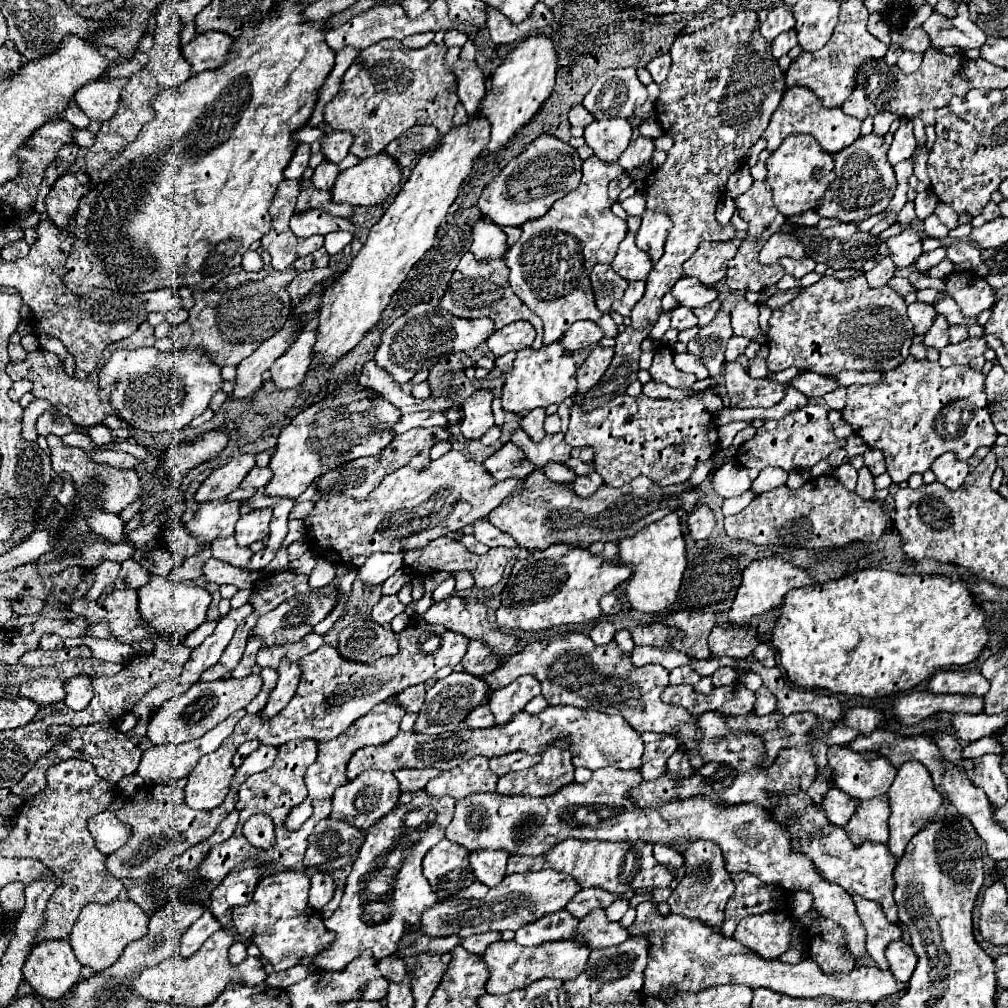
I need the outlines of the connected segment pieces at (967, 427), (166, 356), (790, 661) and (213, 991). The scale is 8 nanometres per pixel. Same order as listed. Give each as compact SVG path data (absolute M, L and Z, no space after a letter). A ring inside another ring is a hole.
M908 357L900 367L884 373L880 385L850 385L842 417L852 425L854 433L860 435L868 447L884 453L886 473L894 483L908 481L912 473L924 473L926 469L930 469L932 461L938 455L948 451L952 451L960 461L968 461L978 447L990 447L998 437L990 421L988 399L984 391L984 373L974 371L968 365L952 365L944 369L928 359L916 361Z
M154 347L144 349L118 349L112 353L110 361L100 371L100 385L112 385L116 383L116 389L112 391L112 405L116 413L132 427L140 427L144 431L180 431L184 429L194 417L198 417L210 403L210 397L220 389L222 377L220 367L208 361L208 357L202 351L170 351L160 353Z
M862 569L850 575L844 575L842 579L834 579L828 583L816 583L816 585L808 585L808 587L800 587L800 589L792 589L786 593L784 603L780 607L780 615L770 631L770 641L772 645L778 649L780 653L780 663L786 669L790 681L798 687L806 687L806 689L814 689L814 687L822 687L834 693L846 693L846 695L862 695L862 697L884 697L890 693L898 693L898 691L908 691L916 685L920 685L922 681L930 679L934 675L934 671L942 669L942 667L952 667L952 665L968 665L972 663L978 653L984 649L986 641L988 641L988 631L984 627L984 613L980 611L980 607L974 603L972 595L966 589L966 583L956 579L956 577L944 577L944 575L900 575L900 573L892 573L892 571L882 571L882 569Z
M220 929L216 931L216 935L212 935L212 939L208 939L208 943L204 943L204 947L200 947L200 951L196 951L190 957L180 957L180 955L172 955L170 959L144 969L134 981L132 981L132 989L142 995L148 1001L164 1001L164 1003L188 1003L192 1007L204 1007L208 1003L212 1003L216 999L216 995L232 981L242 981L246 985L258 985L264 983L266 973L262 967L262 961L258 957L246 957L238 967L232 967L228 963L228 949L234 943L234 935L232 931Z

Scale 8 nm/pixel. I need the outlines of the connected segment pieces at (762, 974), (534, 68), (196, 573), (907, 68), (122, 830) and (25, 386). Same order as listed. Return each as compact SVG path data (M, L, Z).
M640 903L636 907L636 921L632 923L632 935L648 933L648 923L656 923L656 931L650 931L650 955L648 967L644 971L642 993L654 999L662 999L662 989L674 989L680 993L696 993L714 985L738 983L750 989L768 987L790 997L834 997L846 1001L870 1001L876 1003L882 997L906 989L906 983L894 979L890 971L880 971L878 967L860 965L850 973L824 975L812 959L790 965L780 959L764 959L748 947L731 938L722 936L704 923L682 915L662 917L652 903Z
M542 35L528 37L508 53L504 63L492 75L492 89L486 93L478 109L480 115L488 119L492 127L492 137L484 153L494 153L494 155L500 153L530 123L530 119L538 113L542 103L552 93L556 69L558 69L558 61L556 61L554 45L550 39Z
M204 547L200 553L196 553L196 555L192 555L192 557L184 559L184 563L182 563L180 567L176 567L176 569L170 573L170 579L180 581L180 583L198 579L198 577L202 575L202 567L204 567L204 563L206 563L210 557L212 557L210 549L208 549L208 547Z
M906 51L906 53L900 55L896 67L900 71L904 71L904 73L912 73L912 71L916 71L920 67L920 63L922 63L922 55L916 55L916 53L908 53Z
M104 811L102 815L92 817L88 823L88 829L96 841L96 847L104 855L110 855L116 849L120 849L130 839L130 831L132 831L112 811Z
M23 379L17 382L14 382L8 392L8 396L12 401L20 401L21 397L30 392L30 389L33 388L33 384L30 383L27 379Z

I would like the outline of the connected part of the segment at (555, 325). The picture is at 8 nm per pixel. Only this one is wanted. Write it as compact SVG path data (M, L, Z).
M590 157L582 163L582 173L584 175L582 175L582 181L580 181L576 191L572 191L564 199L556 201L544 217L532 219L532 221L522 225L522 237L510 247L510 251L504 259L506 265L510 267L510 285L512 285L514 293L544 323L544 345L560 339L566 331L566 323L572 324L580 320L596 322L596 325L604 331L604 337L616 337L618 335L618 325L612 321L612 317L608 313L602 313L596 307L588 275L596 263L614 259L614 255L618 251L618 243L624 239L624 235L628 231L626 221L616 217L610 211L612 201L608 199L608 193L606 193L608 183L622 173L622 167L612 167L612 165L600 163L600 159L596 159L596 157Z

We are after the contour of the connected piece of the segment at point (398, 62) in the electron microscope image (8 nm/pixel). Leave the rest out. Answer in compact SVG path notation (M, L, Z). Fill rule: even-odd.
M382 39L374 43L372 47L360 51L354 63L344 73L338 95L330 103L326 103L324 123L330 125L332 129L350 131L354 135L350 153L358 159L376 155L412 125L428 123L428 125L434 125L442 135L446 135L454 127L452 117L454 117L454 107L458 103L458 95L454 87L456 77L444 65L444 53L446 53L446 47L438 47L434 43L428 43L422 49L408 49L396 39Z

